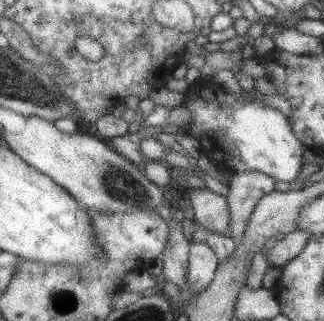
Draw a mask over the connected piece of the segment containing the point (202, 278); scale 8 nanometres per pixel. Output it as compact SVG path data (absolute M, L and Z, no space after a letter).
M193 241L189 263L188 287L192 291L205 291L215 279L217 268L221 265L219 256L204 241Z

